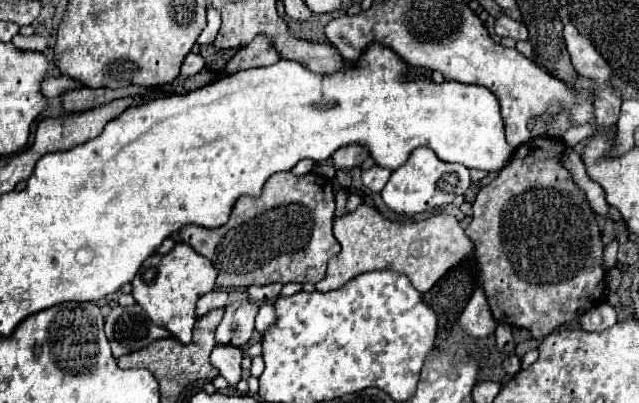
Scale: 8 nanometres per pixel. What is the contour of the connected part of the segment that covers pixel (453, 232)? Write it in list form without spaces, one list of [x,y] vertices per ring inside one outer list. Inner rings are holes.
[[[360,205],[354,213],[334,219],[334,237],[342,245],[342,251],[330,259],[326,277],[316,285],[316,291],[322,293],[336,291],[346,285],[346,281],[380,269],[406,275],[420,293],[426,293],[448,269],[470,257],[474,249],[454,215],[440,213],[418,223],[392,223],[368,205]]]

